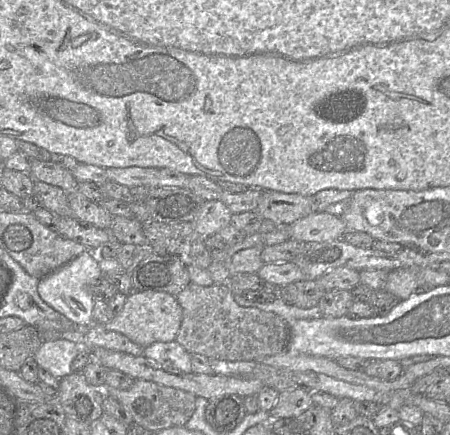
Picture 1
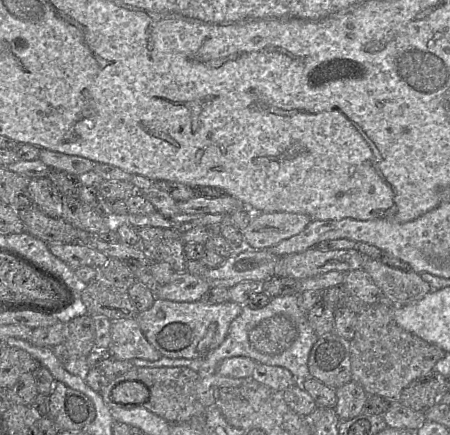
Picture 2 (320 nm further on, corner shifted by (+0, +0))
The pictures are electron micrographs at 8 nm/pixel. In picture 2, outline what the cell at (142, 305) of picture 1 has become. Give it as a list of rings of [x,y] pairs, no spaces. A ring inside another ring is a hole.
[[[156,298],[148,310],[138,312],[136,320],[148,342],[164,357],[203,358],[212,353],[225,340],[231,322],[241,313],[242,305],[235,302],[207,304],[201,300],[195,302],[174,302]]]

